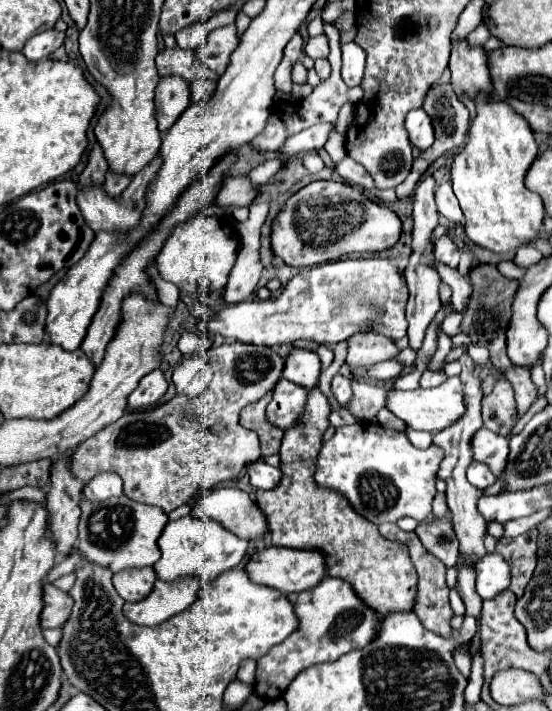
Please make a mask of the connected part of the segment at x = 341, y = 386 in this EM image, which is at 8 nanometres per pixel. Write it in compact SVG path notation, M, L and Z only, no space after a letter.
M337 373L337 375L333 377L333 381L331 381L331 393L333 393L335 401L337 401L341 407L349 405L349 403L351 403L351 397L353 397L353 393L351 393L351 381L349 381L347 377L343 377L343 375Z

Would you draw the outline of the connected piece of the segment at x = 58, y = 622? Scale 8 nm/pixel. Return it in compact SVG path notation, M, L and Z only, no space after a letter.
M47 585L43 601L45 607L41 613L41 627L43 629L63 627L63 623L67 623L67 619L71 617L71 607L73 607L73 599L69 597L69 593L59 591L53 585Z

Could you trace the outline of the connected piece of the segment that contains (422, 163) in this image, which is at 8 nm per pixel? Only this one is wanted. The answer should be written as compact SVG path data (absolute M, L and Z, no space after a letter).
M449 83L431 87L431 89L427 91L427 95L425 95L423 109L427 111L427 115L429 115L429 117L431 117L431 121L433 121L433 127L435 127L435 143L433 143L433 147L429 147L427 151L423 151L423 153L415 159L411 173L409 173L409 175L407 175L407 179L405 179L405 181L403 181L403 183L395 189L399 199L403 199L403 197L407 197L407 195L411 195L411 193L413 193L415 183L419 181L419 177L425 173L425 169L427 169L427 167L429 167L429 165L431 165L437 157L441 157L447 149L461 147L461 145L463 145L463 141L465 141L465 133L467 133L467 129L469 129L469 111L467 111L467 107L465 107L465 105L457 99L455 91L453 91L453 87L451 87Z

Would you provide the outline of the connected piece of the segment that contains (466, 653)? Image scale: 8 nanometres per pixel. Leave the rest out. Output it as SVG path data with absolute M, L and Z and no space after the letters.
M469 643L455 651L455 665L465 677L469 677L469 671L471 671L471 645Z

